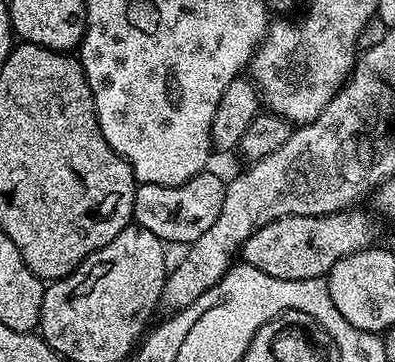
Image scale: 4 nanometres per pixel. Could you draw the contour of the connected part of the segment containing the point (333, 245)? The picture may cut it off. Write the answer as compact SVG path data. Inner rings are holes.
M345 209L332 215L287 215L270 221L242 244L243 262L286 281L325 278L342 257L350 257L350 253L364 251L377 242L377 220L360 210Z

